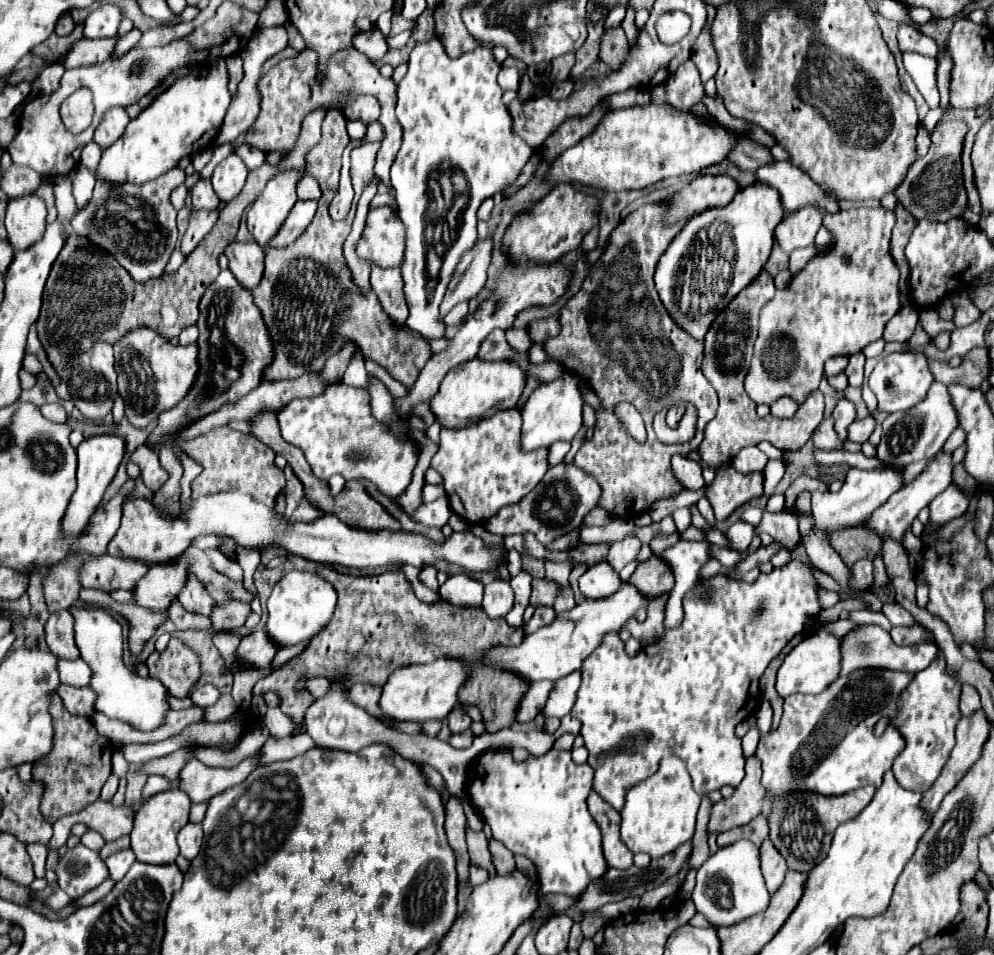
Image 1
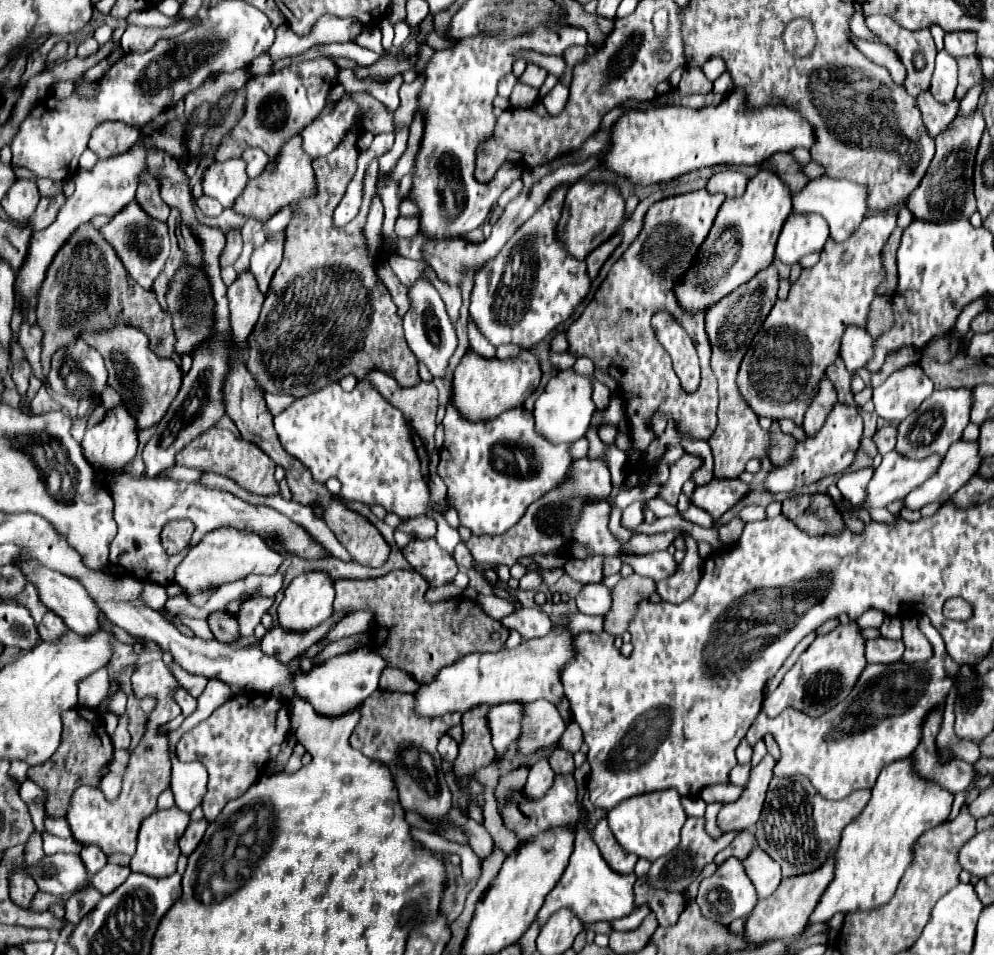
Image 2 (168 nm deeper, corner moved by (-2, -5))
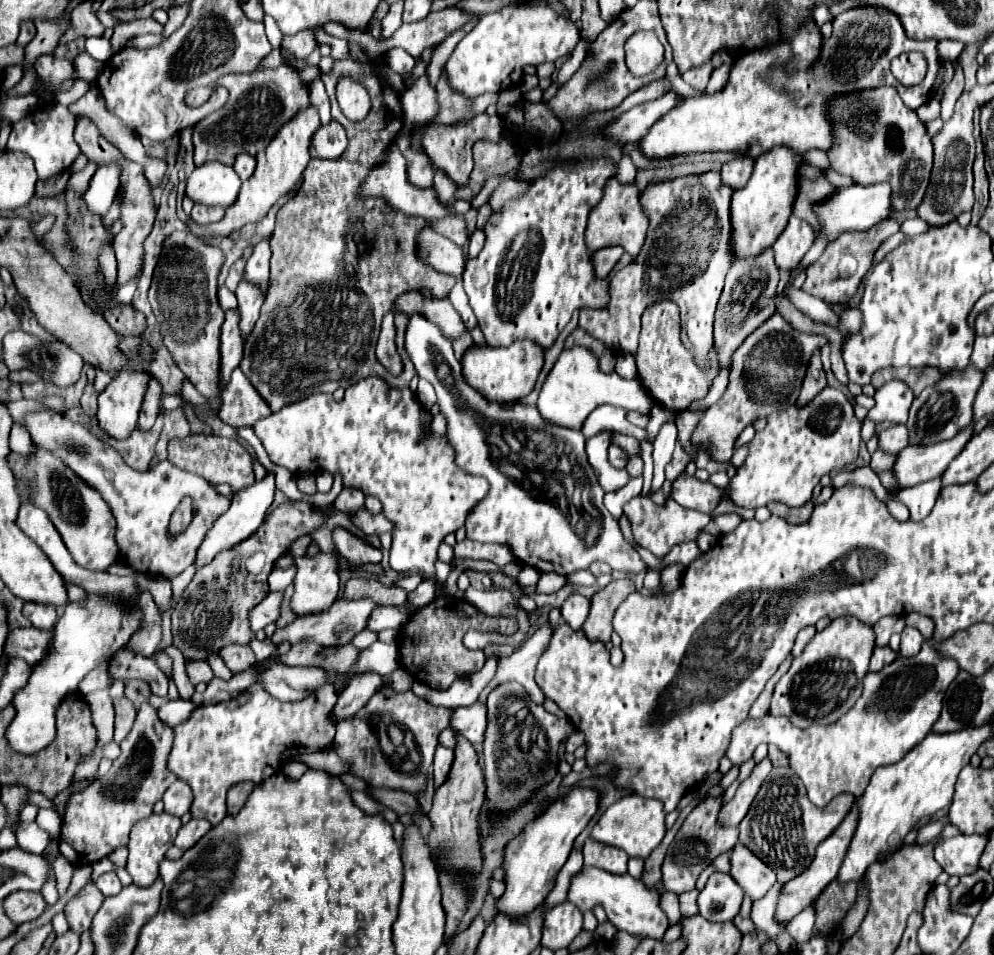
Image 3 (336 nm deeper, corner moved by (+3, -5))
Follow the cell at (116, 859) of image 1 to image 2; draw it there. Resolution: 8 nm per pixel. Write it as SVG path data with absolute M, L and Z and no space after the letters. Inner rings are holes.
M106 864L98 874L94 874L90 880L92 880L92 886L96 890L100 890L104 896L114 892L130 874L130 868L128 866L116 866L116 864Z

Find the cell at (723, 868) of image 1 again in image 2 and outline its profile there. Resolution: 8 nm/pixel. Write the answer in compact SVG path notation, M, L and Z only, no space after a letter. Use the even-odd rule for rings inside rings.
M728 858L722 866L718 866L718 870L710 878L704 878L700 882L700 890L696 896L696 904L700 906L702 914L706 918L718 920L720 924L726 924L726 926L736 918L746 918L746 914L750 914L750 910L754 910L756 902L758 902L756 890L750 884L750 878L746 876L744 866L738 858Z

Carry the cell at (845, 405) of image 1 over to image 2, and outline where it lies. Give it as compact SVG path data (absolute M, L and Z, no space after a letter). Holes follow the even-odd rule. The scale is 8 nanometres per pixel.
M838 402L834 406L834 410L830 410L822 430L818 430L818 434L814 434L814 436L806 436L802 442L796 442L792 458L782 466L774 466L774 470L768 474L768 478L764 482L766 492L770 492L770 494L792 492L800 486L814 484L824 476L844 472L856 460L856 452L860 448L860 438L862 438L862 418L860 418L858 408Z

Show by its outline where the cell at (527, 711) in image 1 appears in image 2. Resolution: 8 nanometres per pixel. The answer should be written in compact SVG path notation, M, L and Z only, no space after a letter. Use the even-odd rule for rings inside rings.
M518 702L492 706L486 714L486 722L492 734L492 746L498 754L504 754L508 746L520 736L522 722L522 706Z

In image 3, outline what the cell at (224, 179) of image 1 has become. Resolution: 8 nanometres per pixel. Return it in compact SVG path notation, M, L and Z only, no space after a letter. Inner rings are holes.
M205 162L189 176L187 196L195 204L227 208L237 200L239 186L241 178L233 170L233 166L221 162Z

